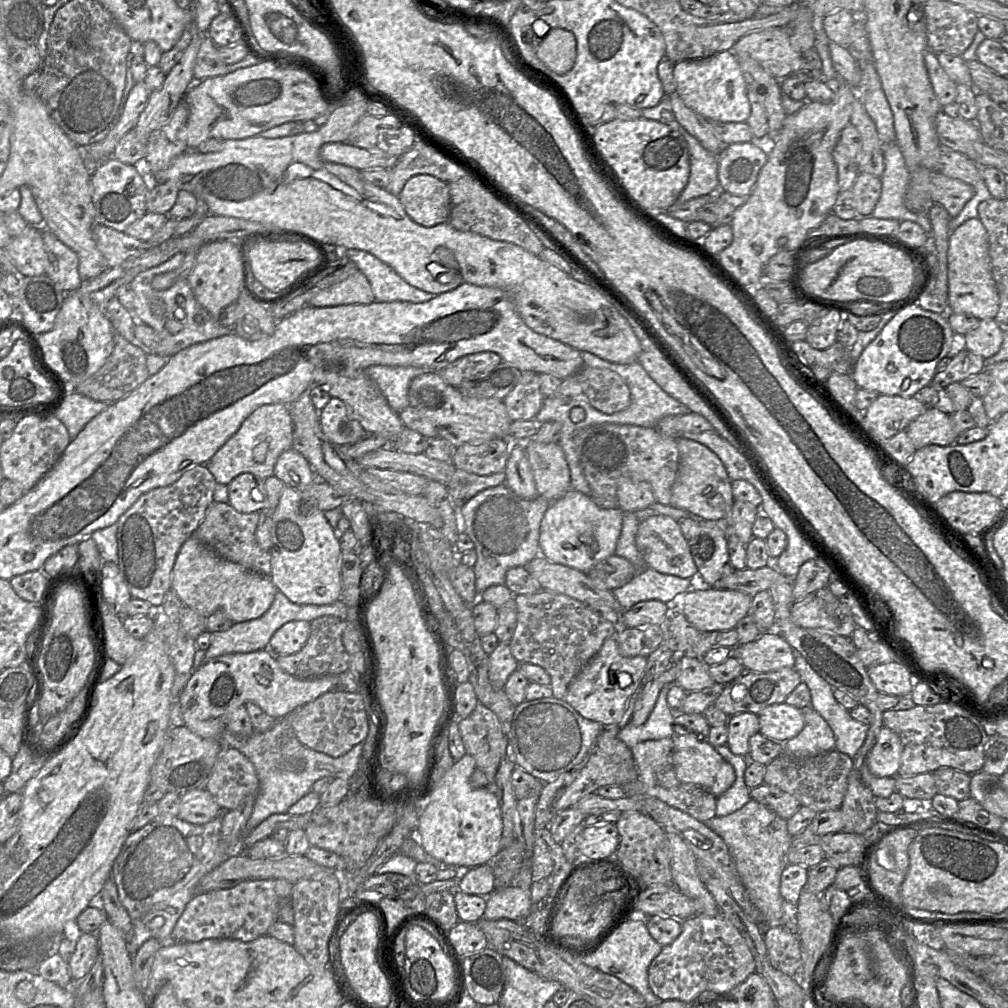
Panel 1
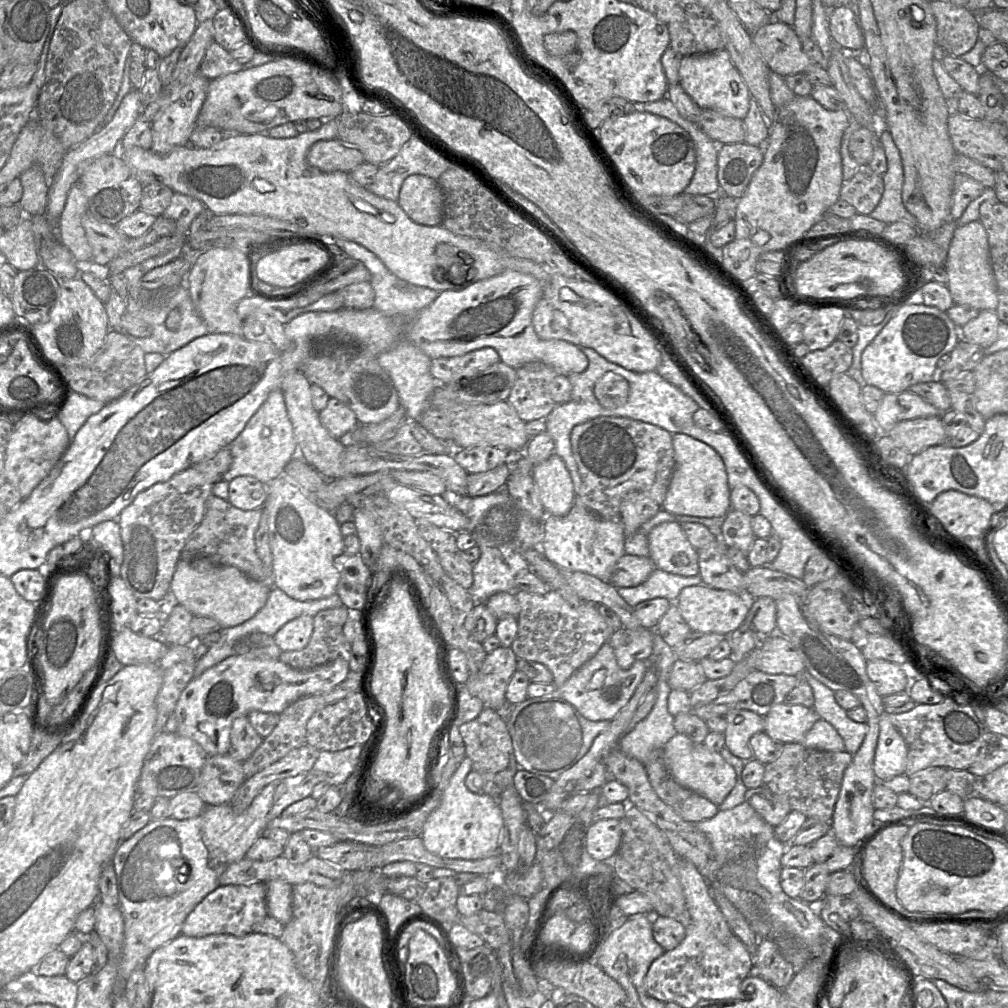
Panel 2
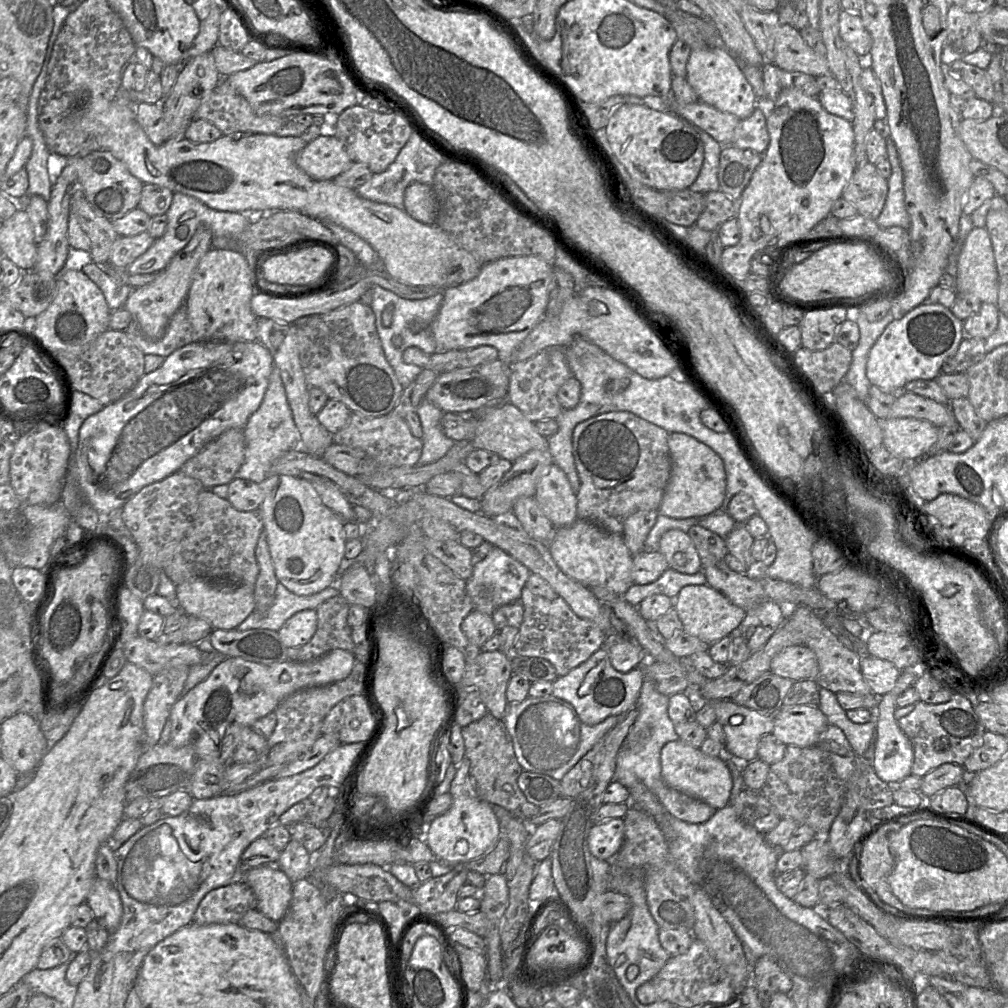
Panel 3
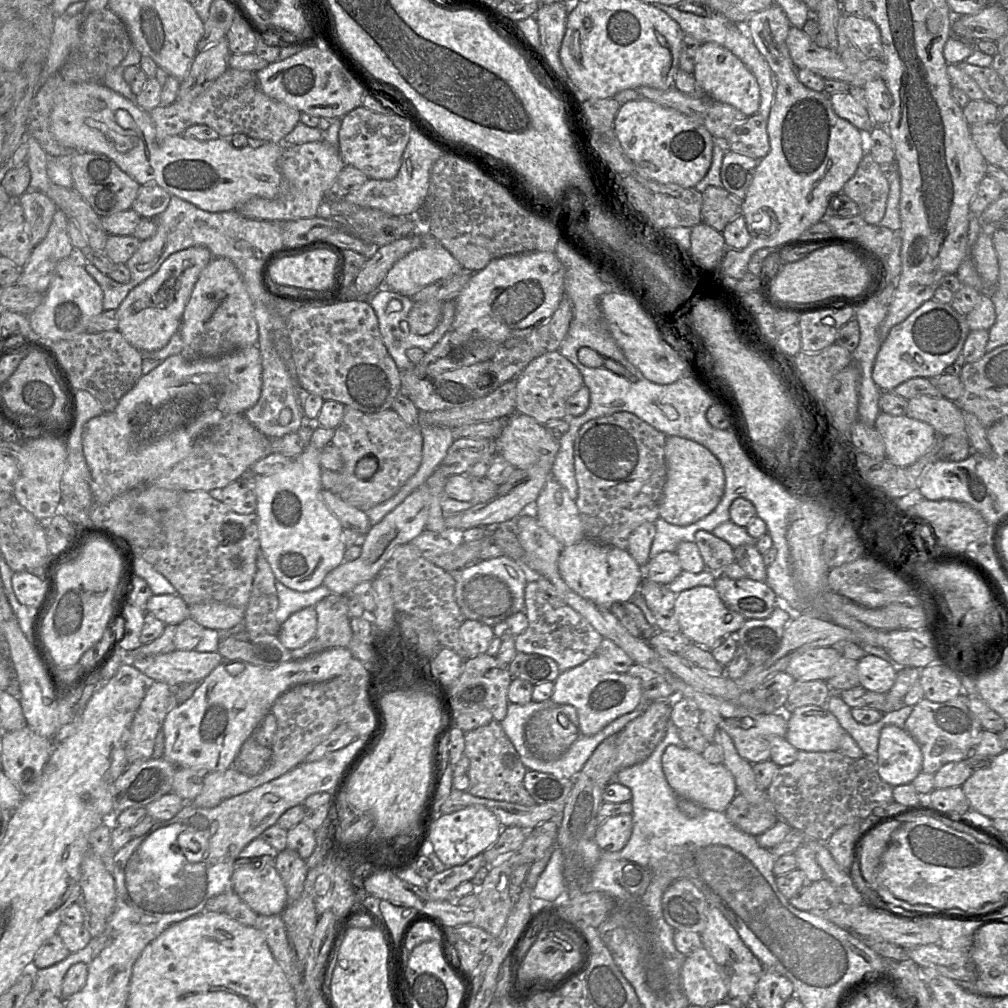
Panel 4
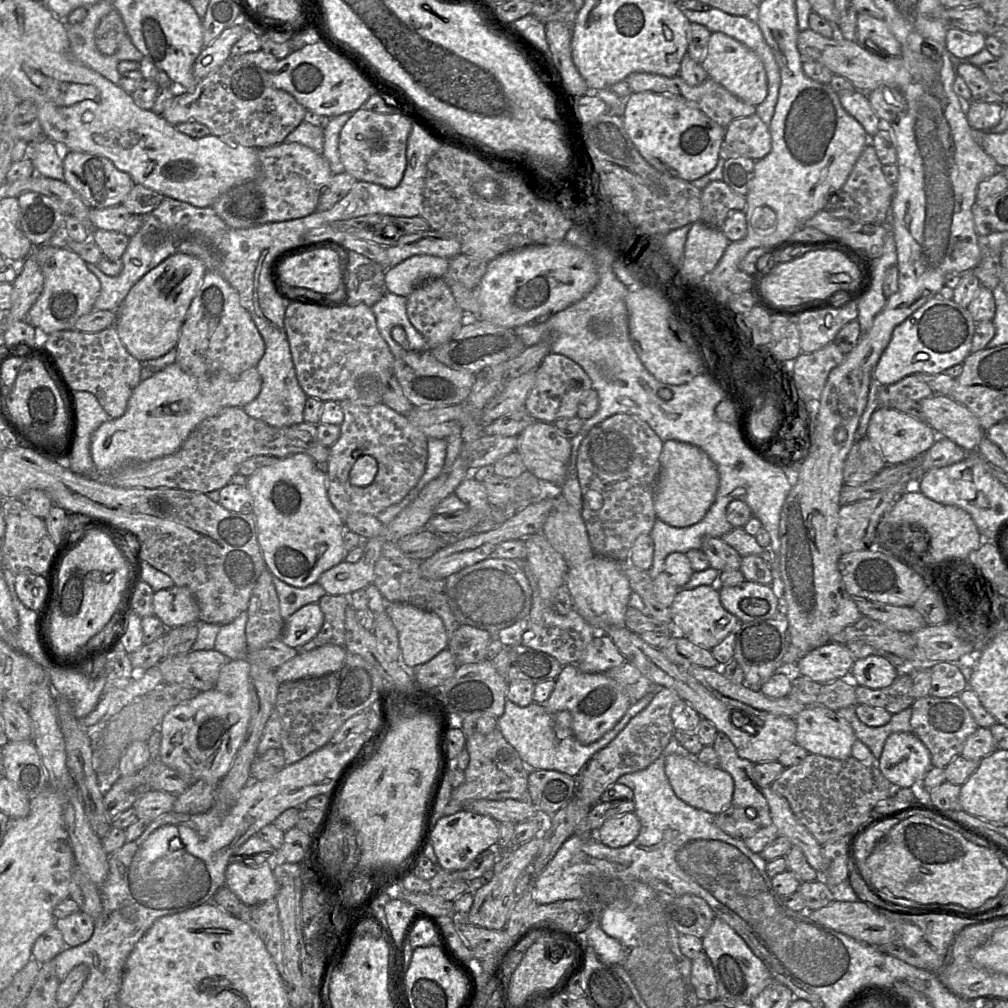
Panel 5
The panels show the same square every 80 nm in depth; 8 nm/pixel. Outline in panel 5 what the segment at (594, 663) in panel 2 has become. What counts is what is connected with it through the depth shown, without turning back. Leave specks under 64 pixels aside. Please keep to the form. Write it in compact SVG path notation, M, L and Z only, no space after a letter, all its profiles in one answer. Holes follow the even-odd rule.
M576 664L563 666L555 679L555 688L542 704L550 714L568 711L572 716L572 730L576 739L591 744L610 731L623 717L632 701L622 688L604 673L584 673Z

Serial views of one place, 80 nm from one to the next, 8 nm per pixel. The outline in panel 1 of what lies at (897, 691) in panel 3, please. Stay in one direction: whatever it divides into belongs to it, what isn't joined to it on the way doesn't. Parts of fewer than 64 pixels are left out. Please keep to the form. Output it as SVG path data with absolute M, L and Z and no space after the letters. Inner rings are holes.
M882 726L876 743L867 756L867 766L877 777L895 777L900 766L902 745L899 736Z

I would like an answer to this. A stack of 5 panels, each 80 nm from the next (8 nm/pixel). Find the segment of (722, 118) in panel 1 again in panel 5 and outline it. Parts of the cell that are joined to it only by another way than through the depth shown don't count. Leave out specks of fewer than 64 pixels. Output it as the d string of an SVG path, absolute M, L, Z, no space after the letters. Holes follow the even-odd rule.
M722 32L712 33L706 57L701 65L708 78L748 104L758 106L767 96L767 77L760 57L741 42Z

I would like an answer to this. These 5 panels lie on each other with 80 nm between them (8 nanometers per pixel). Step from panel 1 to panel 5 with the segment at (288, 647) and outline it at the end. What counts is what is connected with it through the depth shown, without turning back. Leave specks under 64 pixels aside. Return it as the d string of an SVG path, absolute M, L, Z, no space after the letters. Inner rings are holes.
M319 603L307 604L285 621L281 640L292 648L298 648L318 634L323 622L324 615Z

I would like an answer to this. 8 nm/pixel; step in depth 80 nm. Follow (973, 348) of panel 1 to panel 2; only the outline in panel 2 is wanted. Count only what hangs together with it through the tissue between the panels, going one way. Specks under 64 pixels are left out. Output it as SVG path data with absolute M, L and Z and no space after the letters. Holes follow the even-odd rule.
M981 310L976 318L962 326L965 341L987 348L998 337L999 324L996 310Z

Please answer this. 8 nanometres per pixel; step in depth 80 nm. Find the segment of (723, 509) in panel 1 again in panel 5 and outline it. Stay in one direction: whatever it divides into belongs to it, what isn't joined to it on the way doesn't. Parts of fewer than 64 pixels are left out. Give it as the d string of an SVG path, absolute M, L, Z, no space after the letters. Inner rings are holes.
M678 440L663 442L659 457L660 473L654 494L656 517L673 527L699 522L714 503L719 487L716 464L701 448Z

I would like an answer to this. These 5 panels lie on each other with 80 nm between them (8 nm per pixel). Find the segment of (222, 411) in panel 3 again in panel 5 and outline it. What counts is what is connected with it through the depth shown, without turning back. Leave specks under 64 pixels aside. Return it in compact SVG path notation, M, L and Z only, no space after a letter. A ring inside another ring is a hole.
M172 363L141 381L133 390L125 413L102 423L91 436L91 456L97 471L109 471L129 462L148 462L175 453L205 419L226 407L243 407L261 390L256 367L238 376L225 373L195 376Z

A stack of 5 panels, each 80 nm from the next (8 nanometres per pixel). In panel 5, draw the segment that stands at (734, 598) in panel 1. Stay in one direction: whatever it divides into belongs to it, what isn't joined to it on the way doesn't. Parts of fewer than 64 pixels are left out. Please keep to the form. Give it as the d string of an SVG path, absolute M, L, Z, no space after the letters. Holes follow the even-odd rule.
M700 585L692 589L680 588L669 610L678 632L692 643L706 649L718 645L728 634L736 631L741 624L735 615L722 606L717 585Z

